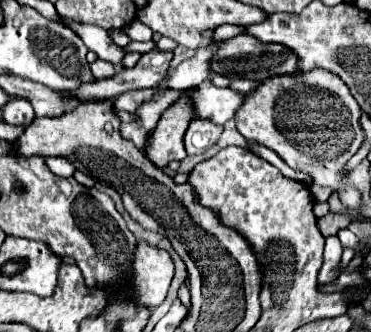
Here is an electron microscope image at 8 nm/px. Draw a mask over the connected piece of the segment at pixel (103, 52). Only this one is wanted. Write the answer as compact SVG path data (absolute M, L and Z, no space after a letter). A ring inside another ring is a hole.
M60 16L60 22L64 26L68 26L70 30L74 30L84 42L86 46L98 54L98 58L102 60L108 60L112 64L120 64L122 62L122 56L124 52L120 50L120 46L116 46L112 42L112 38L108 36L108 32L100 26L94 26L94 24L80 24L76 20L70 20L66 16Z

